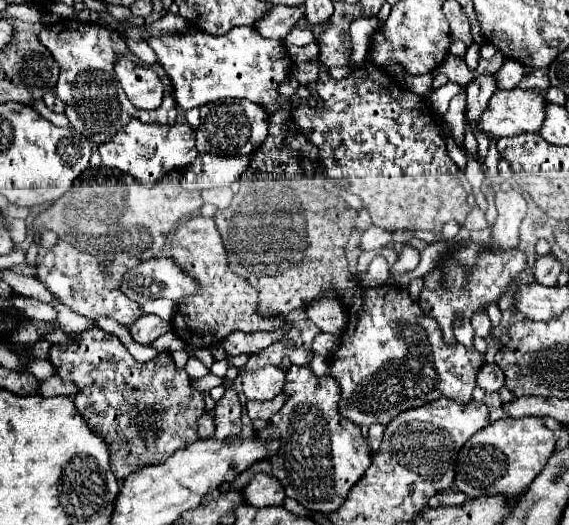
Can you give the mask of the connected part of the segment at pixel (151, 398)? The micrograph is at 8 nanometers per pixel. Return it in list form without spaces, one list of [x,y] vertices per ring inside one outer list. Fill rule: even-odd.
[[[90,327],[78,333],[76,341],[72,343],[52,345],[48,351],[48,361],[52,363],[58,377],[72,381],[78,387],[78,395],[74,397],[76,409],[82,413],[90,429],[108,441],[110,467],[120,481],[140,471],[142,465],[164,463],[174,451],[184,449],[186,445],[200,439],[198,417],[204,413],[204,397],[198,389],[192,389],[188,373],[184,369],[176,369],[168,351],[160,351],[154,359],[138,363],[116,335],[110,335],[98,327]]]

